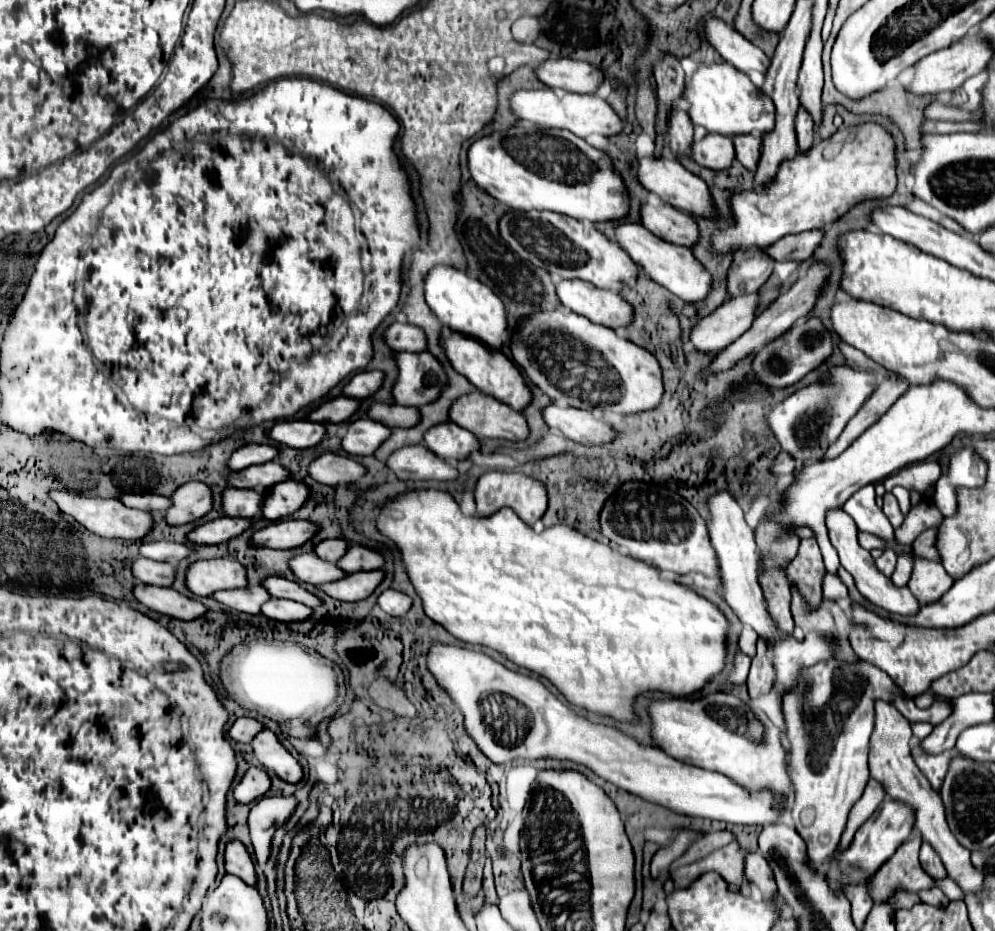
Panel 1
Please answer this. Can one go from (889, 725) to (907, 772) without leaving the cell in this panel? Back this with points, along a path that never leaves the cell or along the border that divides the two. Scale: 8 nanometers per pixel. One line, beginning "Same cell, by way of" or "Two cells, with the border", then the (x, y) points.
Same cell, by way of (897, 770)

